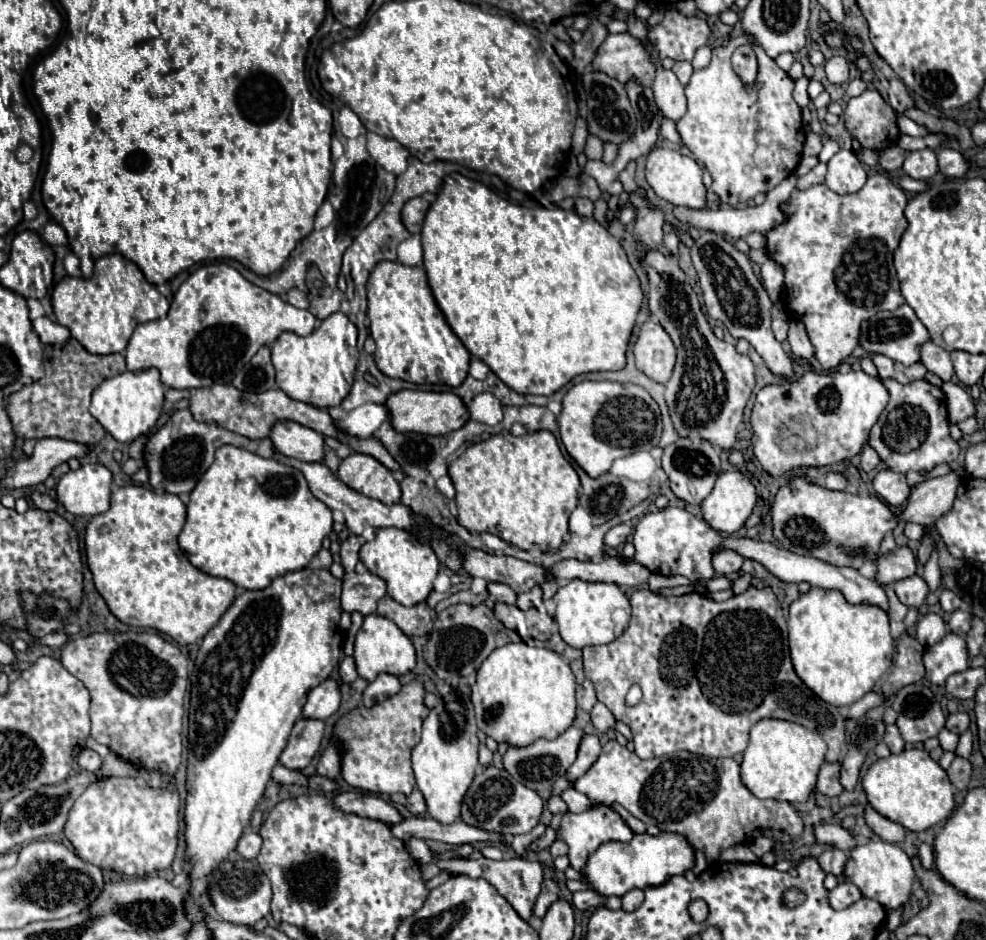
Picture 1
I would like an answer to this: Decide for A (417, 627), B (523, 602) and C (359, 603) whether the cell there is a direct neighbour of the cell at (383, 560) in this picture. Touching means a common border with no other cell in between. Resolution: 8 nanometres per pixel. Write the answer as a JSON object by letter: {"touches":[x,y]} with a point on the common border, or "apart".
{"A":{"touches":[403,604]},"B":"apart","C":{"touches":[380,578]}}

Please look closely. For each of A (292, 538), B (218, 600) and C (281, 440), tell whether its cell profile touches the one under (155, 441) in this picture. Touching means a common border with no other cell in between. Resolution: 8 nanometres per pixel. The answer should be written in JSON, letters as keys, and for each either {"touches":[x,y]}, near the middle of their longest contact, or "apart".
{"A":{"touches":[213,460]},"B":{"touches":[165,491]},"C":"apart"}

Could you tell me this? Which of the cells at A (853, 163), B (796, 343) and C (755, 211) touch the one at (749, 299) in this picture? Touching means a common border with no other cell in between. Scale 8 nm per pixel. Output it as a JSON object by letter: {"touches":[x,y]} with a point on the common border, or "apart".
{"A":"apart","B":{"touches":[790,355]},"C":{"touches":[716,232]}}

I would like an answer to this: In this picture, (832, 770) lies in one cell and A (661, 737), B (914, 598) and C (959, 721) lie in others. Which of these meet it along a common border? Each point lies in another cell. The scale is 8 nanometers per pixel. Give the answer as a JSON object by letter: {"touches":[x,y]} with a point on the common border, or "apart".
{"A":{"touches":[833,761]},"B":"apart","C":"apart"}

